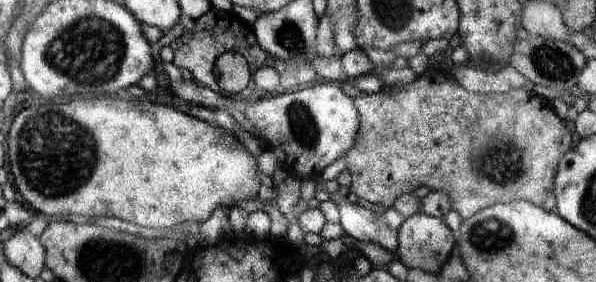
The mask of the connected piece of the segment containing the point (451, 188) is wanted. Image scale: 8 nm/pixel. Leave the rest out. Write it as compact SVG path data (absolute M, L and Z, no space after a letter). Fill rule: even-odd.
M430 73L417 76L414 81L409 84L400 86L383 85L382 89L377 93L363 93L363 97L352 98L354 105L359 113L359 130L354 147L344 155L347 169L352 177L351 186L347 192L352 192L360 198L360 201L373 208L387 209L392 208L398 197L404 194L410 194L418 187L428 187L431 191L444 192L450 200L451 209L458 211L458 215L463 220L472 217L475 213L489 208L496 204L507 204L516 200L526 200L535 206L546 210L547 212L556 213L556 198L554 195L554 178L561 157L572 147L574 147L576 137L565 124L565 121L556 115L554 109L548 102L540 98L534 92L526 92L522 88L513 89L507 85L500 85L493 82L492 89L489 93L480 94L471 92L463 88L453 75L442 77L444 81L439 81L436 75L434 80Z

